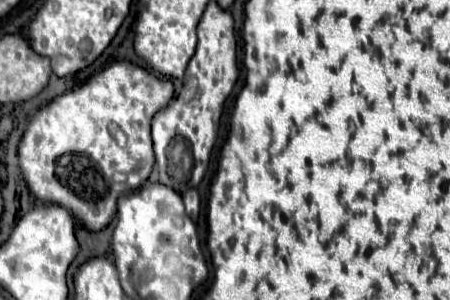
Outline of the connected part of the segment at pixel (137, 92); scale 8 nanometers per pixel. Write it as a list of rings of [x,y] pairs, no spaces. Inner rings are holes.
[[[114,61],[86,83],[40,107],[30,117],[18,145],[20,169],[32,195],[42,203],[66,207],[90,231],[104,229],[116,213],[118,195],[138,189],[150,177],[154,167],[150,121],[172,97],[174,85],[170,79],[162,79],[130,61]],[[64,153],[86,157],[62,157]],[[114,173],[124,173],[126,181],[116,183]]]

